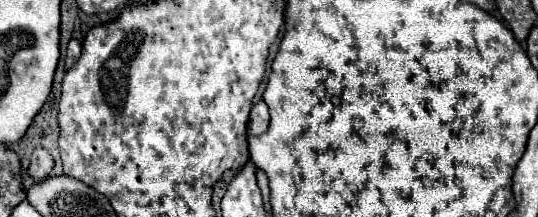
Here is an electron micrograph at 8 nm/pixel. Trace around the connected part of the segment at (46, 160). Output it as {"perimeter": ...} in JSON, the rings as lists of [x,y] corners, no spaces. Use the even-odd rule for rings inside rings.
{"perimeter":[[[36,147],[32,153],[32,159],[30,159],[28,175],[34,181],[44,181],[44,179],[48,179],[52,167],[54,167],[54,159],[52,159],[50,151],[46,151],[44,147]]]}

